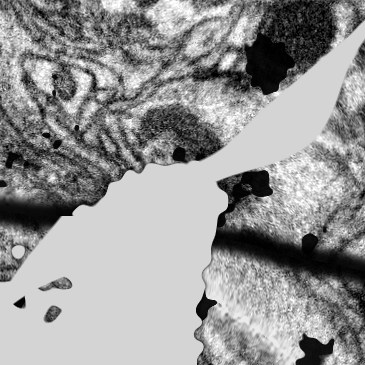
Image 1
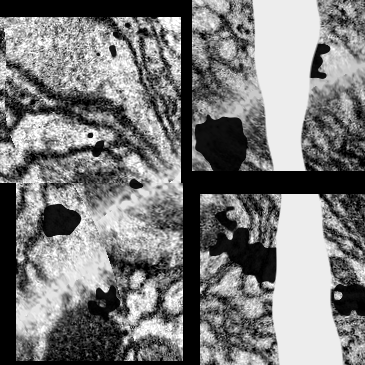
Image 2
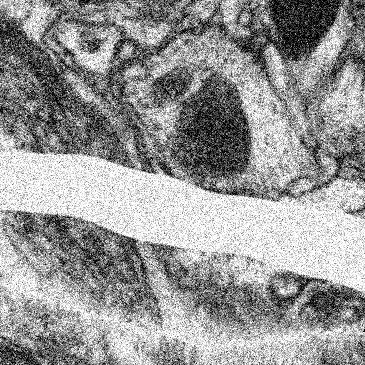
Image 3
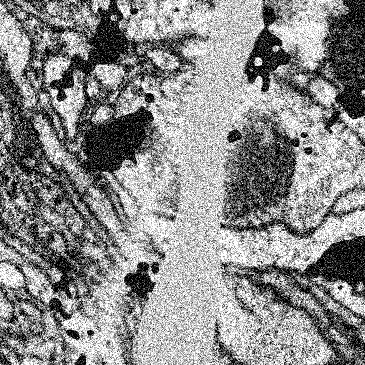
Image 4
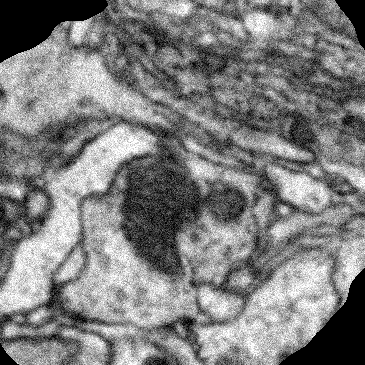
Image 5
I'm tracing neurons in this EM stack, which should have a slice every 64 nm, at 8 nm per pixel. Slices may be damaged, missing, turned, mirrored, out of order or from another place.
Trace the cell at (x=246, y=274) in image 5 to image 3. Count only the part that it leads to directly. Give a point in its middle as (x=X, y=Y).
(x=204, y=8)

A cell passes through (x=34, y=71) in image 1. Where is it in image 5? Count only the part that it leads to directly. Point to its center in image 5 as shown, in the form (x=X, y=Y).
(x=299, y=190)

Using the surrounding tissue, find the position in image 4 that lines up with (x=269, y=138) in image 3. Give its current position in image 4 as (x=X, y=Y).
(x=319, y=148)

